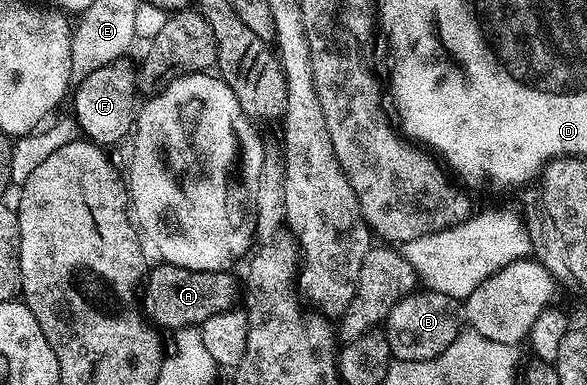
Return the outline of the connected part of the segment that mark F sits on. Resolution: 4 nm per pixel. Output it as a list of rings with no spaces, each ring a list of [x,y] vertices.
[[[115,62],[108,66],[102,66],[99,70],[94,70],[92,74],[88,74],[86,79],[77,83],[72,94],[72,100],[74,96],[74,113],[72,114],[79,131],[91,143],[99,146],[111,146],[110,144],[120,141],[125,135],[127,137],[133,131],[136,122],[137,79],[135,71],[132,68],[129,69],[125,64],[124,62]]]

